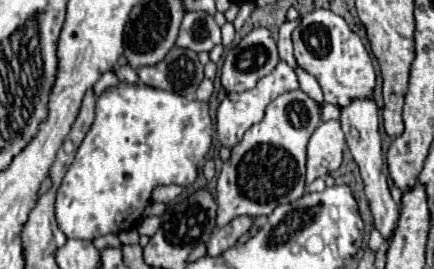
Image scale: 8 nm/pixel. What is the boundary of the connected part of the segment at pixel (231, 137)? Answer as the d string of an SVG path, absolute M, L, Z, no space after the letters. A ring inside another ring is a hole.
M281 61L281 63L273 69L273 73L269 73L269 75L263 77L263 79L259 79L259 83L257 83L253 89L243 91L241 95L235 95L235 97L233 97L233 99L235 99L235 103L233 103L235 109L223 111L223 101L221 101L221 105L219 105L219 109L217 109L217 123L215 123L217 137L219 137L221 145L223 145L223 147L229 147L229 149L235 147L235 145L241 141L243 133L245 133L253 123L259 123L259 121L263 119L265 107L267 107L275 97L279 97L281 93L287 93L287 91L293 91L293 89L299 89L297 75L295 75L295 71L293 71L285 61Z

